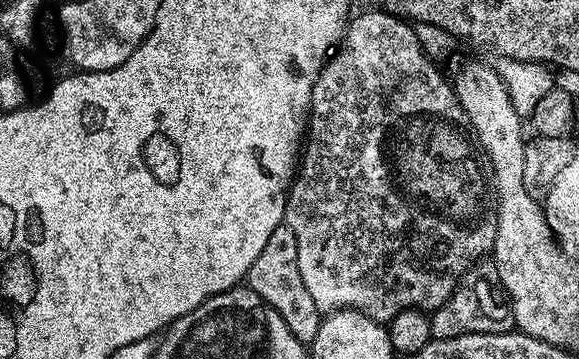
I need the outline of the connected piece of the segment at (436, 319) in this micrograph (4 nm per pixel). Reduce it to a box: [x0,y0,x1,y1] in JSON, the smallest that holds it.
[431,259,516,337]

